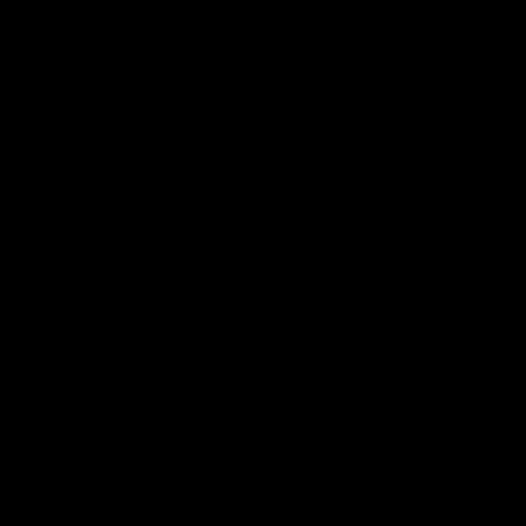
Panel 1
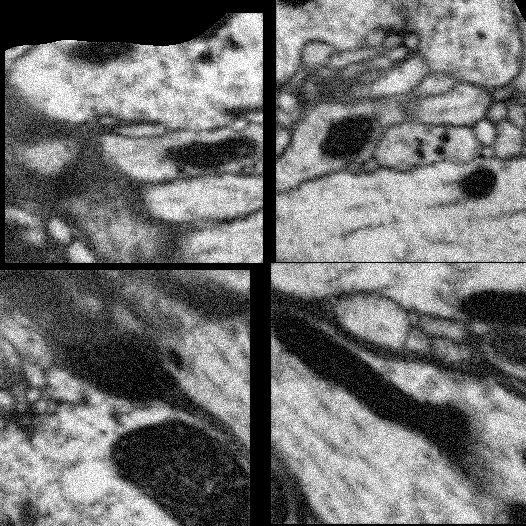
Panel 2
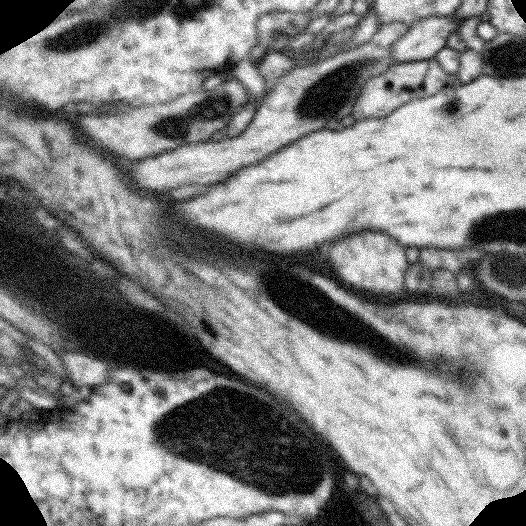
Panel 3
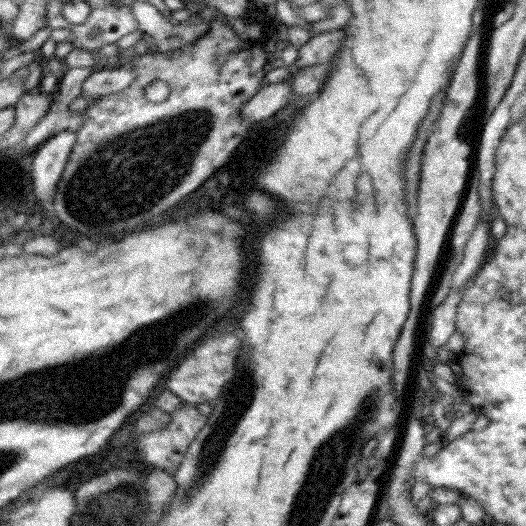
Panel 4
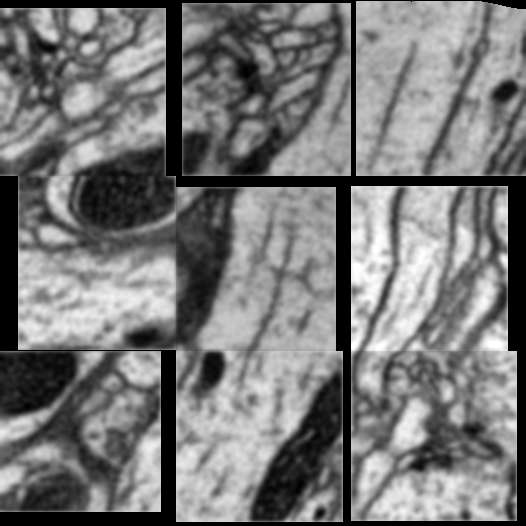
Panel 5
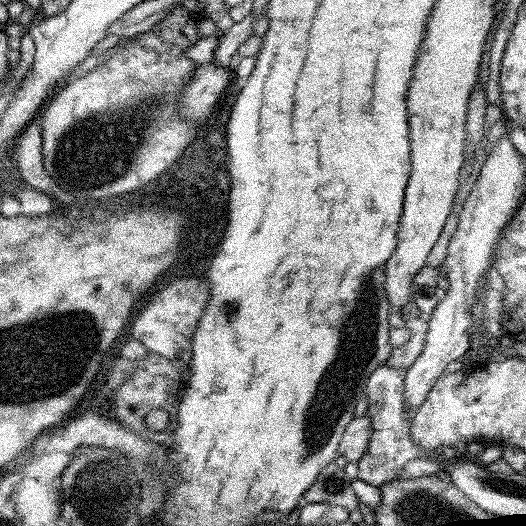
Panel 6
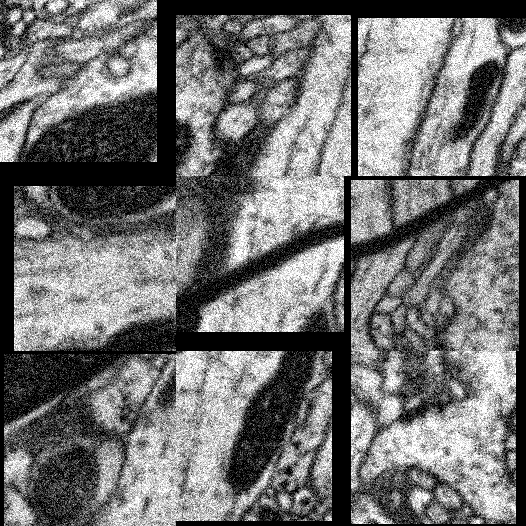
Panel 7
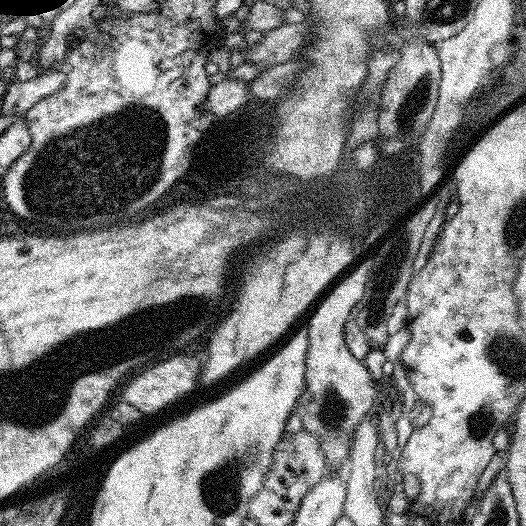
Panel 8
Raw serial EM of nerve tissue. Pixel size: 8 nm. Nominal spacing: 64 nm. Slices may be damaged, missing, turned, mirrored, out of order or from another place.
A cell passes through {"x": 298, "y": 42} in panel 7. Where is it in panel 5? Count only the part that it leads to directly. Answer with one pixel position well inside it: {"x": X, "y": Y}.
{"x": 316, "y": 57}

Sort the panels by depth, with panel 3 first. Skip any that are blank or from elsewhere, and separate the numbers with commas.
3, 2, 8, 4, 7, 5, 6

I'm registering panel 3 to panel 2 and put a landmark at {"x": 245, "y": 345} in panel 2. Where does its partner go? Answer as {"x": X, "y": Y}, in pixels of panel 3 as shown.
{"x": 270, "y": 309}

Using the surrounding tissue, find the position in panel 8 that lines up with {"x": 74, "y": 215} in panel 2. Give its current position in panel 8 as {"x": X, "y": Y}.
{"x": 400, "y": 165}

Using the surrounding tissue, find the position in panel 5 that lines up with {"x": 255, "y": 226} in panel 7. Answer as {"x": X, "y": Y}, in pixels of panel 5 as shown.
{"x": 253, "y": 270}

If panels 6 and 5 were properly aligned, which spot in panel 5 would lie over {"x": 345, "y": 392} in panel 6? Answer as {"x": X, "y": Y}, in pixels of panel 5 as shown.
{"x": 305, "y": 467}

